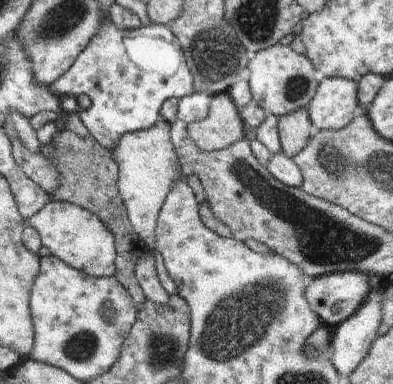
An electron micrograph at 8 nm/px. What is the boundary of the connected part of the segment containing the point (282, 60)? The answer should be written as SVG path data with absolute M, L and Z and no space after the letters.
M276 43L265 49L260 49L254 58L249 60L250 79L248 80L253 103L260 105L268 114L277 117L304 109L313 100L319 85L316 80L318 72L313 64L295 52L288 45Z

